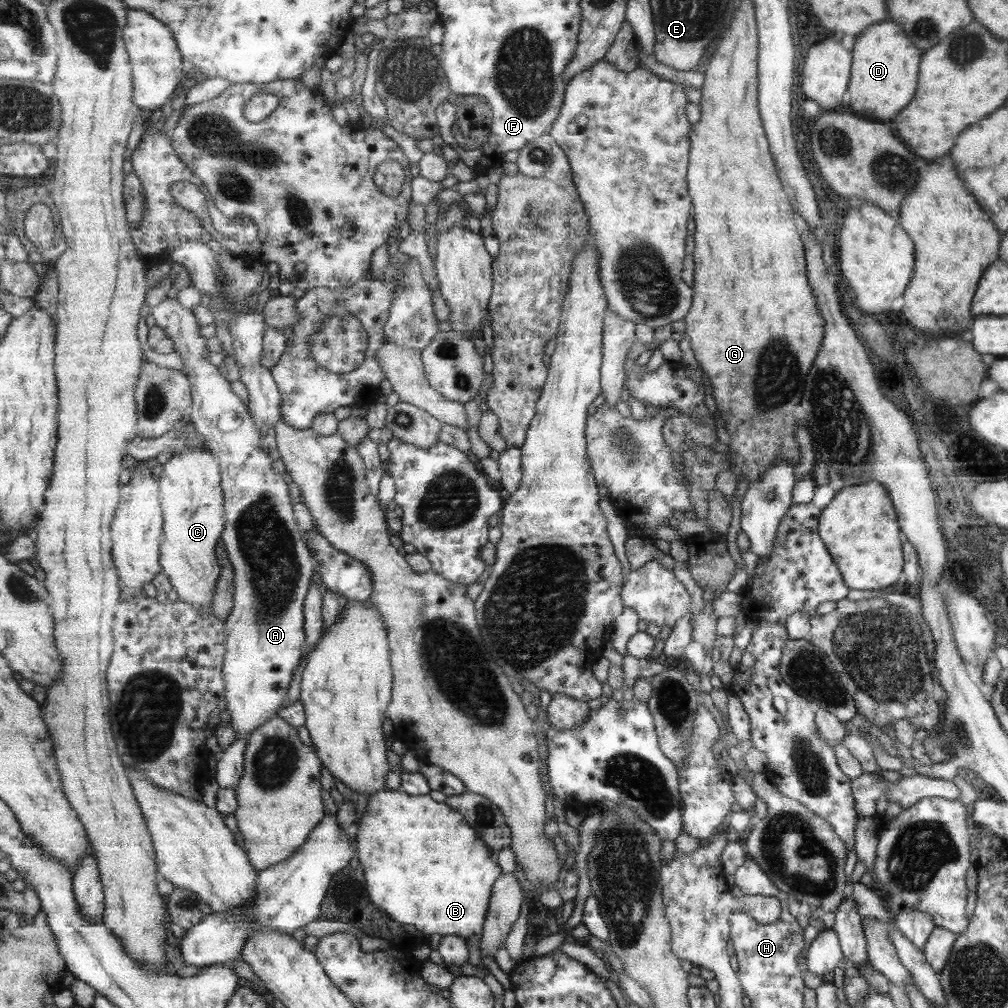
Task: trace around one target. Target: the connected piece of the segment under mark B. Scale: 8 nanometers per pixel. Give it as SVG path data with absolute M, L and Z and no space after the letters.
M386 788L369 798L367 811L357 823L355 845L365 866L373 904L389 912L397 922L417 926L427 936L455 934L470 942L483 942L494 886L502 878L503 870L496 853L462 813L447 803L433 800L431 795L411 796L403 790Z

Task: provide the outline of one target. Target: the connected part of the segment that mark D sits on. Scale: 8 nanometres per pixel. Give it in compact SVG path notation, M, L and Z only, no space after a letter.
M881 22L865 28L861 36L849 40L853 59L851 61L850 83L847 84L847 100L853 114L867 120L889 120L899 112L915 92L919 50L903 34L901 26Z

